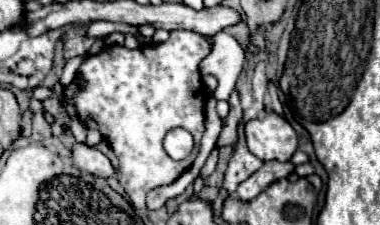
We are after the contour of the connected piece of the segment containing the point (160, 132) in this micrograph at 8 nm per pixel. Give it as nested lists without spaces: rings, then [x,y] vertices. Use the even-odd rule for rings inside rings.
[[[185,29],[169,31],[169,39],[163,43],[143,43],[137,49],[127,49],[125,45],[105,45],[101,53],[87,57],[79,67],[81,77],[87,81],[85,89],[75,91],[75,85],[71,85],[63,91],[65,97],[73,99],[81,123],[87,129],[97,129],[121,161],[121,171],[117,179],[134,209],[145,209],[145,195],[155,187],[173,183],[181,175],[181,171],[195,161],[199,153],[201,135],[205,131],[205,101],[209,97],[209,91],[201,81],[199,63],[203,61],[203,57],[209,55],[209,51],[211,45],[203,35]],[[173,127],[187,129],[195,139],[195,149],[181,161],[171,159],[163,151],[163,137]]]

